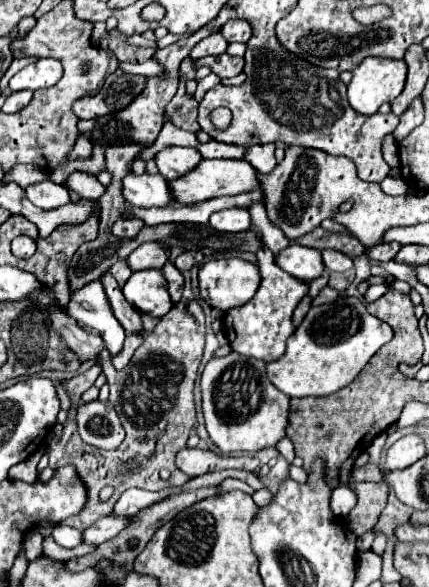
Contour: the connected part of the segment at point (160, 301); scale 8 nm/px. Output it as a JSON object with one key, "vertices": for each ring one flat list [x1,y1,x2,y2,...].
{"vertices":[[158,269,132,273,132,277,122,287,122,293,132,307,152,317,162,317,172,307,168,287,164,283,164,275]]}

